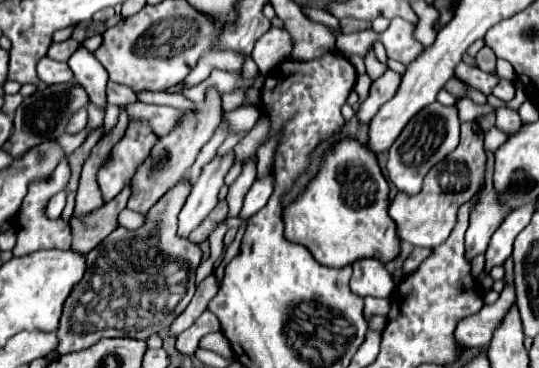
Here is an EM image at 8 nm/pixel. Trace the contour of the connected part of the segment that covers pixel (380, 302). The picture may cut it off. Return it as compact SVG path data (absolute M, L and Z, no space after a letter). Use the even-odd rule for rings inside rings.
M366 297L366 299L364 299L364 317L366 317L366 321L370 321L374 315L386 317L390 306L389 298Z

